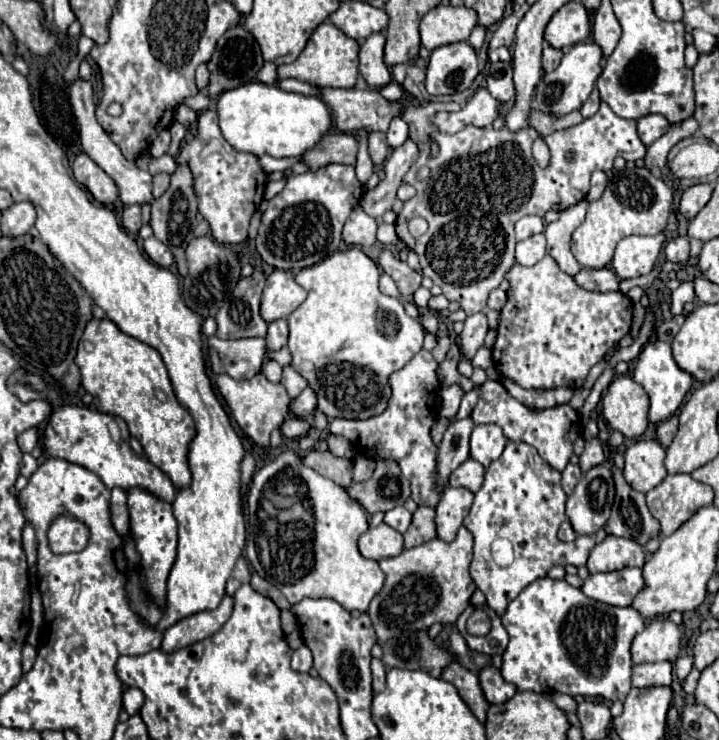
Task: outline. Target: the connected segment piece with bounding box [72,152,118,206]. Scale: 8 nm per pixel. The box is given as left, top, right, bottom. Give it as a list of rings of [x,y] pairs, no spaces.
[[[84,152],[76,156],[74,164],[72,164],[72,172],[74,178],[88,188],[88,192],[104,206],[110,206],[116,202],[118,198],[118,186],[114,184],[114,180],[94,162],[90,160],[90,156],[86,156]]]

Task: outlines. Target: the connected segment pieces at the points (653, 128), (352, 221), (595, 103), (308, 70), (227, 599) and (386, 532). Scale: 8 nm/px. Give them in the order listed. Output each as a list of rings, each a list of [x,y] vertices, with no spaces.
[[[648,114],[638,120],[638,134],[646,146],[654,144],[662,134],[668,132],[668,128],[670,122],[662,114]]]
[[[358,206],[344,224],[342,240],[346,244],[358,244],[368,248],[376,242],[376,232],[378,232],[378,222],[372,216],[366,216],[366,212],[362,212],[362,208]]]
[[[594,88],[592,94],[590,94],[590,98],[588,98],[588,100],[584,102],[584,106],[580,108],[580,112],[582,112],[584,118],[588,118],[588,116],[592,116],[594,112],[598,112],[598,106],[600,106],[600,96],[598,96],[598,90]]]
[[[322,22],[310,36],[306,48],[292,64],[278,66],[280,78],[296,78],[314,86],[328,86],[328,88],[354,88],[358,78],[358,42],[346,36],[340,28],[332,22]]]
[[[226,594],[216,610],[204,610],[204,612],[196,612],[192,616],[182,618],[180,622],[176,622],[164,632],[162,650],[174,652],[174,650],[186,648],[190,644],[196,644],[204,638],[214,636],[230,618],[232,606],[234,606],[234,598]]]
[[[380,524],[376,528],[366,530],[358,538],[358,548],[360,548],[360,554],[364,558],[370,558],[370,560],[392,558],[404,550],[402,534],[386,524]]]

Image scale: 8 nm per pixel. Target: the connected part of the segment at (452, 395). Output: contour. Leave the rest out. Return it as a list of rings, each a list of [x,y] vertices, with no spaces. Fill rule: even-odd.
[[[448,386],[448,388],[442,388],[440,392],[440,404],[438,404],[438,414],[452,420],[458,406],[460,406],[460,400],[462,400],[462,390],[458,386]]]

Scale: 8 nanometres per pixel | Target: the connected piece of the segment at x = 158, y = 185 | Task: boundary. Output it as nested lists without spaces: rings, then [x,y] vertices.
[[[156,174],[154,176],[154,184],[152,184],[152,194],[154,198],[160,198],[170,186],[170,176],[168,174]]]

